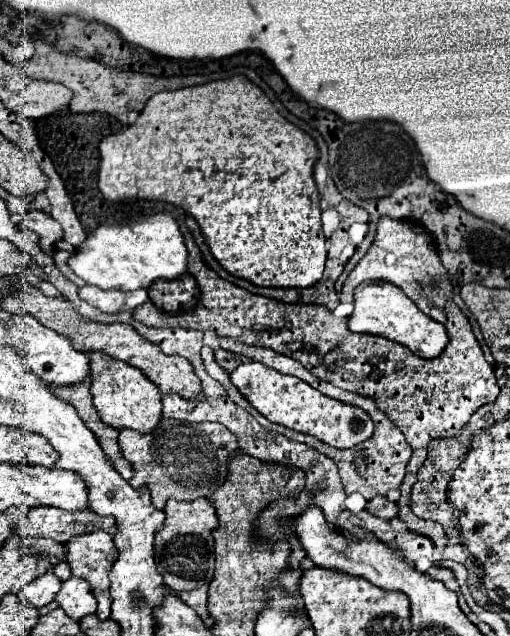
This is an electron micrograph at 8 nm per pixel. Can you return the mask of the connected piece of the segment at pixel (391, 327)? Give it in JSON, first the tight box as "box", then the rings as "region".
{"box":[348,282,448,358],"region":[[[364,282],[354,290],[354,312],[348,318],[348,328],[352,332],[362,332],[362,334],[376,334],[376,336],[386,336],[394,342],[400,342],[404,346],[408,346],[414,354],[422,356],[422,358],[436,358],[444,346],[448,344],[448,334],[446,334],[446,326],[428,318],[398,286],[388,284],[388,282]]]}

